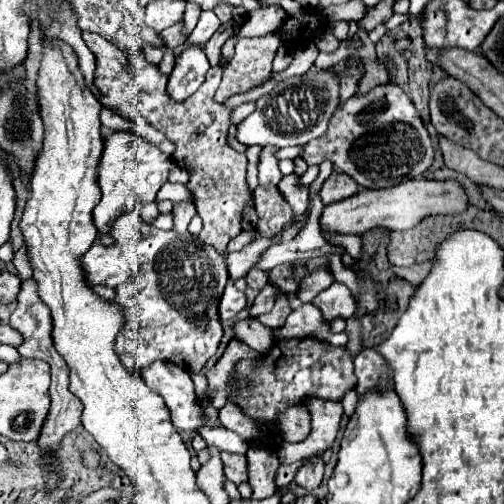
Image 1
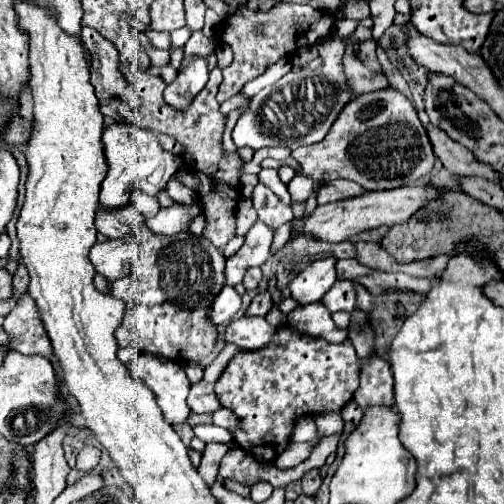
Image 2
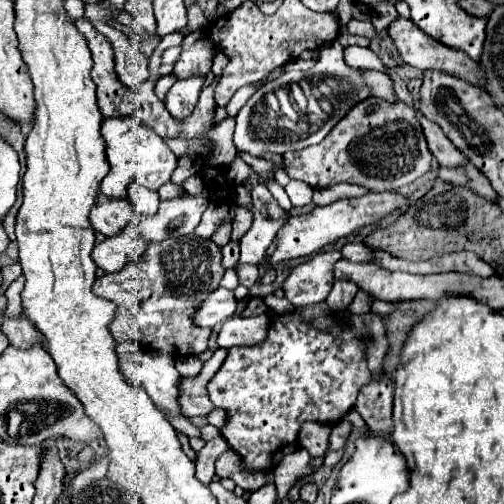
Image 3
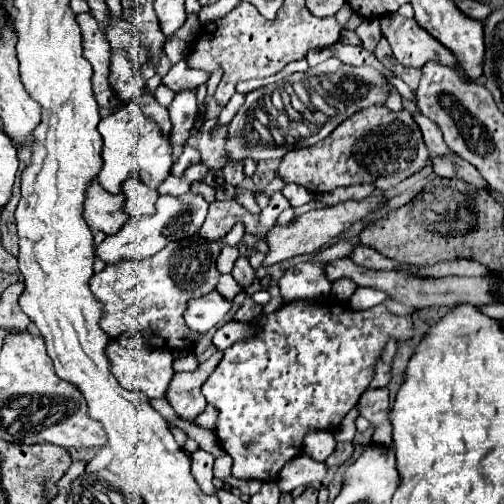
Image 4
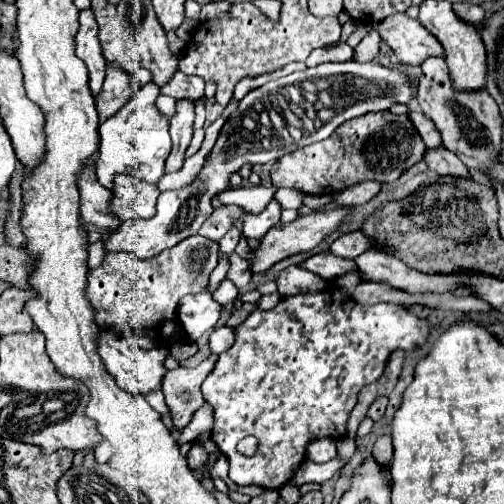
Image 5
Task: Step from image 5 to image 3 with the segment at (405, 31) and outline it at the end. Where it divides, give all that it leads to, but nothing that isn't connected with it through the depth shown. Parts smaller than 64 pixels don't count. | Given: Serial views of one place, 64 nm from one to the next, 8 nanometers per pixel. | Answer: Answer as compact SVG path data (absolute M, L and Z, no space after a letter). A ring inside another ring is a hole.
M398 16L398 18L386 28L386 32L388 32L388 36L394 40L394 44L396 44L398 52L400 52L400 58L402 58L406 64L410 64L410 66L414 66L414 68L420 68L420 70L428 70L428 68L444 70L444 72L450 72L450 74L454 74L454 76L458 76L458 78L462 78L462 80L468 80L470 84L476 82L476 84L480 84L480 86L486 86L486 84L484 84L484 70L482 70L480 64L476 64L474 60L470 60L464 52L454 50L454 48L448 48L448 46L440 44L438 40L434 40L432 36L424 34L412 20Z

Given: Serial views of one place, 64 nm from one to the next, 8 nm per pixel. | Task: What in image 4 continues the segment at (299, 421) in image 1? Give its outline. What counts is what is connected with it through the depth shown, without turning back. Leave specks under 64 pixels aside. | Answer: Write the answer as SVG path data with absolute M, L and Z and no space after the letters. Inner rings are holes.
M310 432L308 438L304 438L304 454L310 458L316 458L318 462L324 462L336 448L334 434L330 432Z

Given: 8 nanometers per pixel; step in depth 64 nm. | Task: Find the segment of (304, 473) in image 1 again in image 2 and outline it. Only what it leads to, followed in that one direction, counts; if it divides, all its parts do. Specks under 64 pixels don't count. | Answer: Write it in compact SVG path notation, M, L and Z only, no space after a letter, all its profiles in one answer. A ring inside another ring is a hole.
M310 470L304 478L302 478L302 494L306 496L314 496L320 488L320 476L318 476L318 470Z

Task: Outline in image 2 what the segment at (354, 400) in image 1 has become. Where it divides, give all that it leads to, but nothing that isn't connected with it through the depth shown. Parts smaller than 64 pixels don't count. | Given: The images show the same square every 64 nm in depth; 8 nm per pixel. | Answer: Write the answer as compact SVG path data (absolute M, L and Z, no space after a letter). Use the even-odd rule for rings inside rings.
M352 400L350 404L344 406L342 418L344 418L344 422L348 422L348 424L360 424L360 420L362 420L362 412L358 410L358 406L356 406L354 400Z

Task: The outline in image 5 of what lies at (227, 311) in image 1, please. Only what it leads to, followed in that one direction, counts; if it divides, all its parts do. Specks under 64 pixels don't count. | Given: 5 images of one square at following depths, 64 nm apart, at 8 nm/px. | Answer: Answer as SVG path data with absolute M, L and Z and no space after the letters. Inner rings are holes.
M202 292L202 294L194 294L194 296L184 296L178 304L178 320L184 328L184 332L196 340L198 336L202 336L206 330L212 330L220 318L220 312L224 308L214 302L212 294Z

